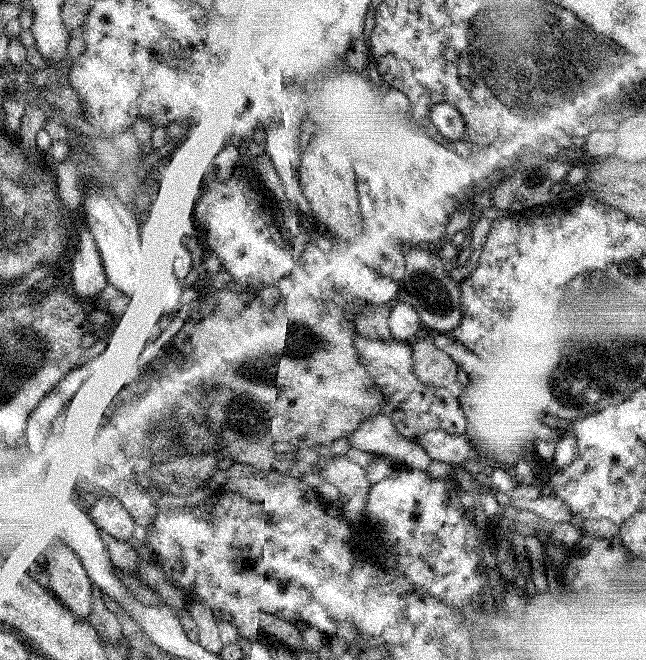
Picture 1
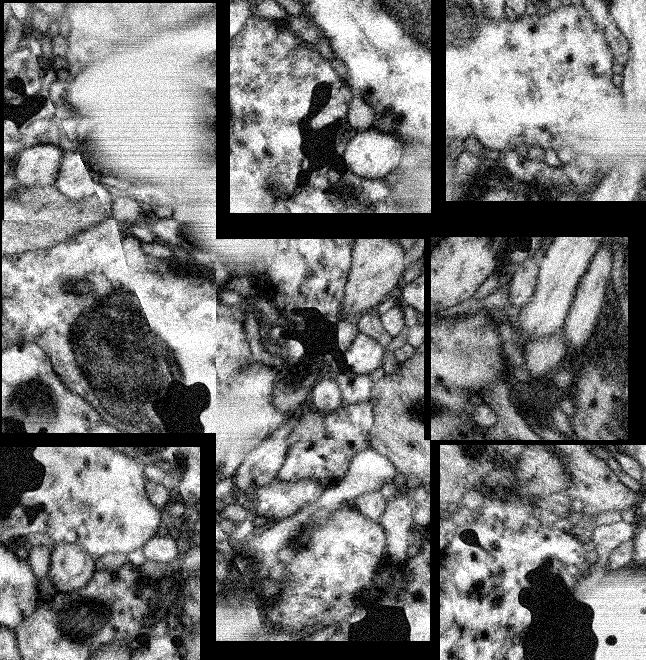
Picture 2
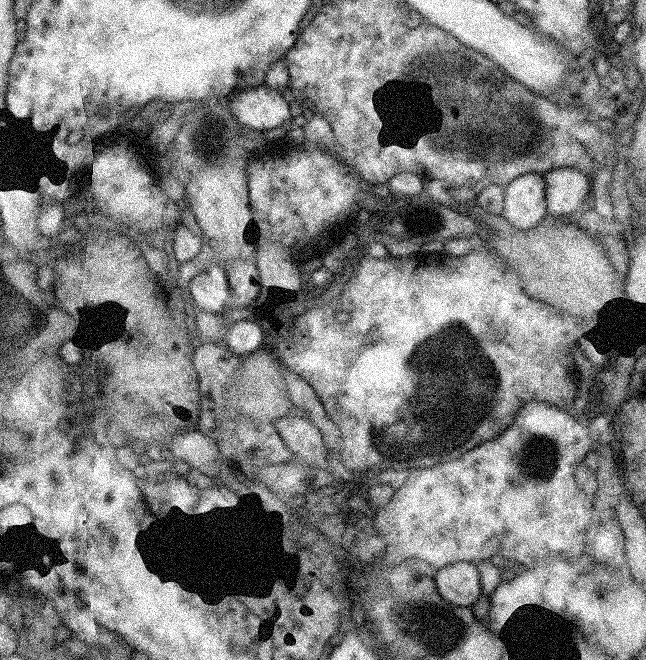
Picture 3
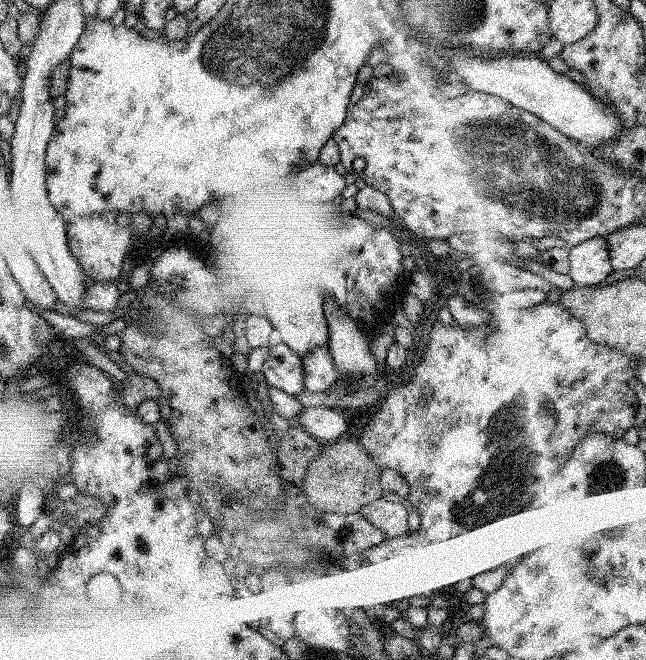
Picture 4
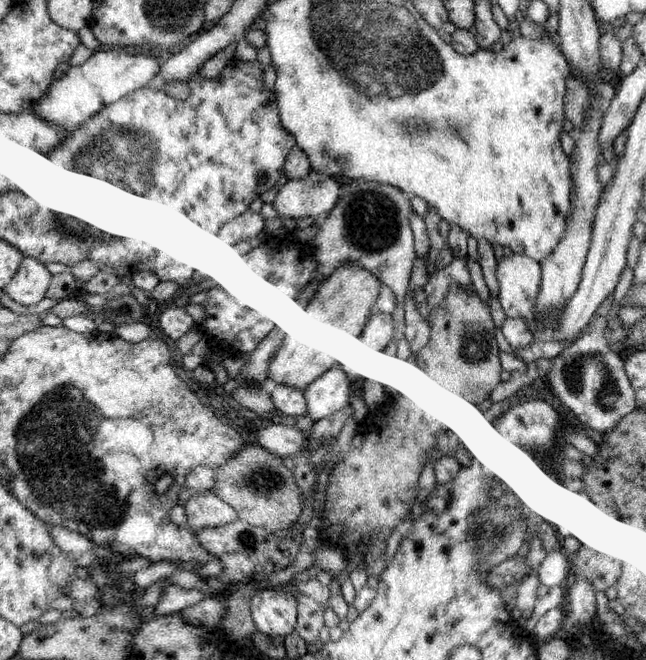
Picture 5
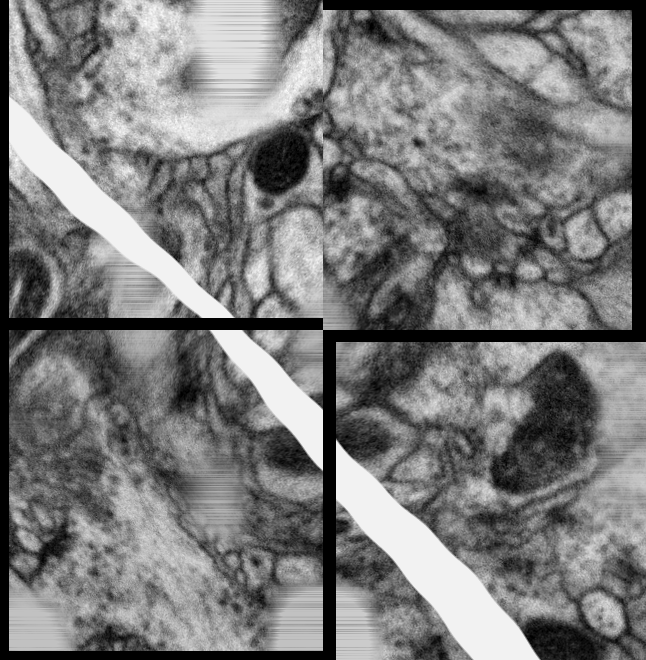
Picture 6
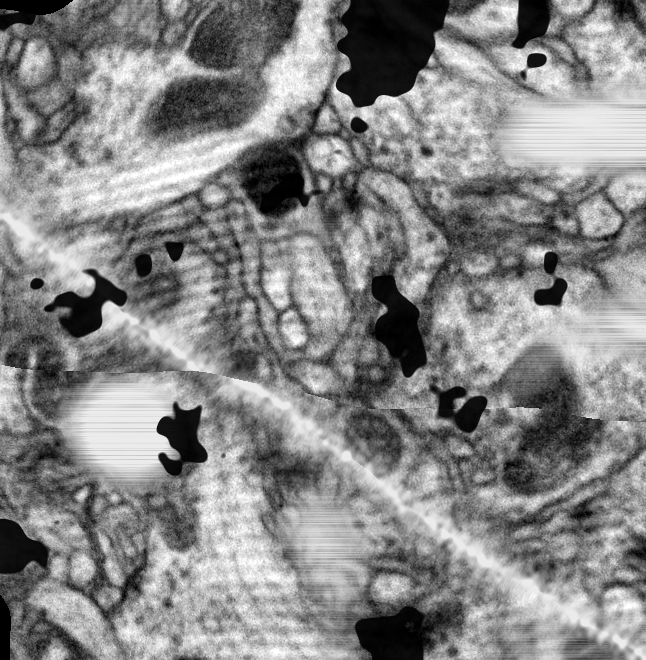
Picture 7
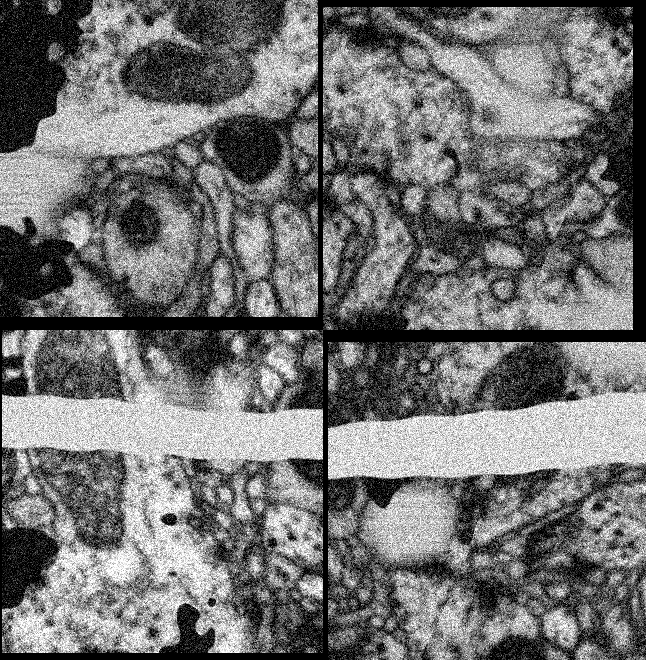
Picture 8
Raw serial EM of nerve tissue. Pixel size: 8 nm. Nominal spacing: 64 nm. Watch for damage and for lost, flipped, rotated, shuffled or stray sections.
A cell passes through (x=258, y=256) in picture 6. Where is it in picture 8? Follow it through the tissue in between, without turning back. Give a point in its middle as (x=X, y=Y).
(x=253, y=243)

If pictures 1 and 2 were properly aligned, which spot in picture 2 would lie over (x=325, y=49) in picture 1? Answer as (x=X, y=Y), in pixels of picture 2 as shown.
(x=401, y=102)

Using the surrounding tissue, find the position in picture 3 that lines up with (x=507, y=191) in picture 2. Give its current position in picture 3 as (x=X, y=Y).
(x=114, y=147)

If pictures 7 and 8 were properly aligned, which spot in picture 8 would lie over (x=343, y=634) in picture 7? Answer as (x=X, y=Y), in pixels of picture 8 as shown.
(x=270, y=625)

